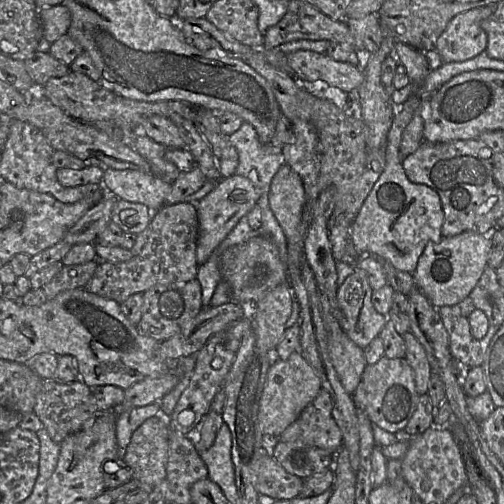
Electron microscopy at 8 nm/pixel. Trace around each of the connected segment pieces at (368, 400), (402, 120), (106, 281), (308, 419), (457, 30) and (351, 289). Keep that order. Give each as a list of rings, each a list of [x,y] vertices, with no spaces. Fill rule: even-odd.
[[[383,356],[377,363],[366,366],[353,394],[353,400],[356,407],[366,413],[372,424],[394,433],[405,430],[417,408],[419,396],[413,369],[406,358],[390,359]]]
[[[413,95],[401,106],[396,107],[384,149],[384,170],[350,225],[350,243],[360,255],[373,255],[381,261],[388,261],[395,268],[411,274],[414,274],[426,245],[429,242],[439,243],[443,239],[441,229],[444,222],[444,212],[439,194],[424,184],[411,182],[402,166],[403,156],[400,153],[402,134],[418,109],[420,101],[420,96]]]
[[[179,202],[165,205],[152,215],[150,233],[141,253],[121,263],[99,261],[97,269],[85,289],[98,296],[121,304],[131,295],[148,291],[159,285],[186,283],[196,278],[198,212],[195,204]]]
[[[323,389],[299,417],[278,437],[283,442],[302,441],[336,454],[343,447],[342,432],[333,414],[330,393]]]
[[[494,5],[456,15],[440,35],[436,50],[444,63],[462,62],[487,50],[487,33],[482,22],[494,12]]]
[[[355,269],[337,288],[337,300],[341,309],[341,327],[360,348],[379,337],[388,316],[376,311],[372,302],[373,289],[365,271]]]

